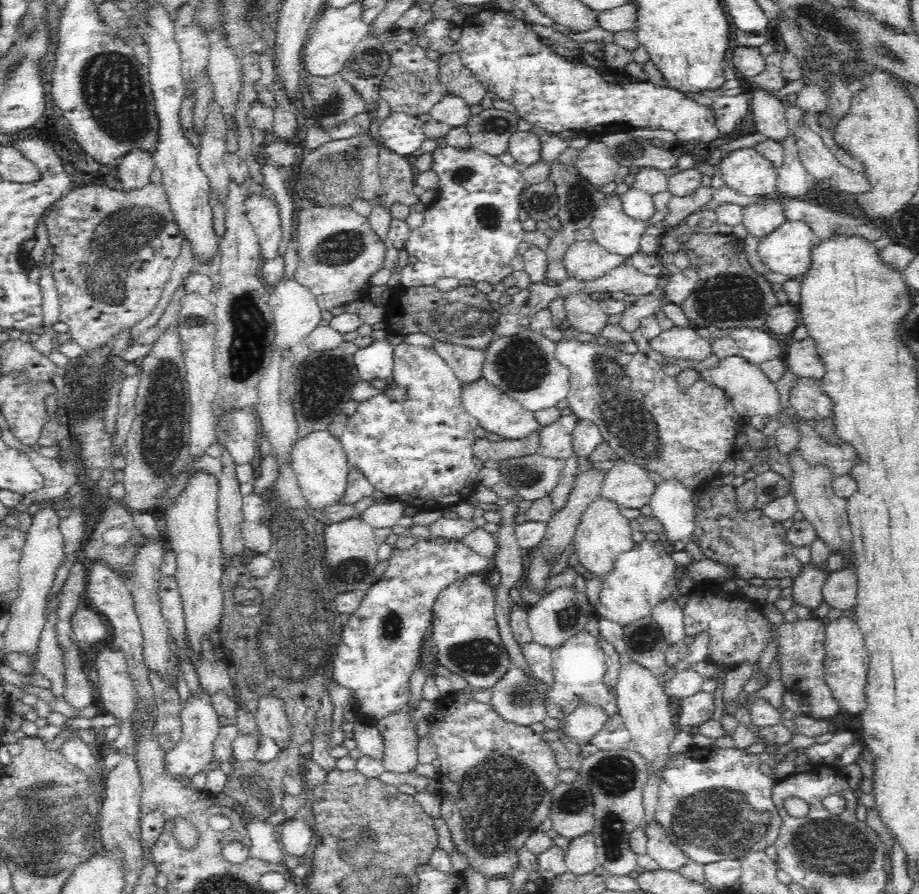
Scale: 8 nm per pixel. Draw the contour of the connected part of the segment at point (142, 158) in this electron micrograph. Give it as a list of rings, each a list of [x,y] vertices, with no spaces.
[[[134,150],[126,154],[118,164],[120,191],[137,191],[150,183],[150,173],[155,168],[155,161],[146,152]]]

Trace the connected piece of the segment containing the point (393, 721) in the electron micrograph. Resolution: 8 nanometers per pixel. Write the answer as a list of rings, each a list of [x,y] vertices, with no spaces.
[[[408,703],[393,714],[374,722],[384,741],[382,762],[386,771],[406,773],[418,762],[416,724],[420,714],[410,710]]]

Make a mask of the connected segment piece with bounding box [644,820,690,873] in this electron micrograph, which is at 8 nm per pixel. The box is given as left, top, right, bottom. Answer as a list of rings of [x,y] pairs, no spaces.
[[[650,821],[644,829],[647,835],[647,854],[658,863],[660,869],[678,873],[689,862],[689,856],[670,841],[658,822]]]

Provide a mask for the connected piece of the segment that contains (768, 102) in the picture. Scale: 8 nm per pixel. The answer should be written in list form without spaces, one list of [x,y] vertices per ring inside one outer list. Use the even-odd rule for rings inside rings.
[[[751,89],[750,109],[756,123],[756,131],[763,134],[765,139],[784,146],[790,133],[785,118],[785,107],[781,100],[763,89]]]

